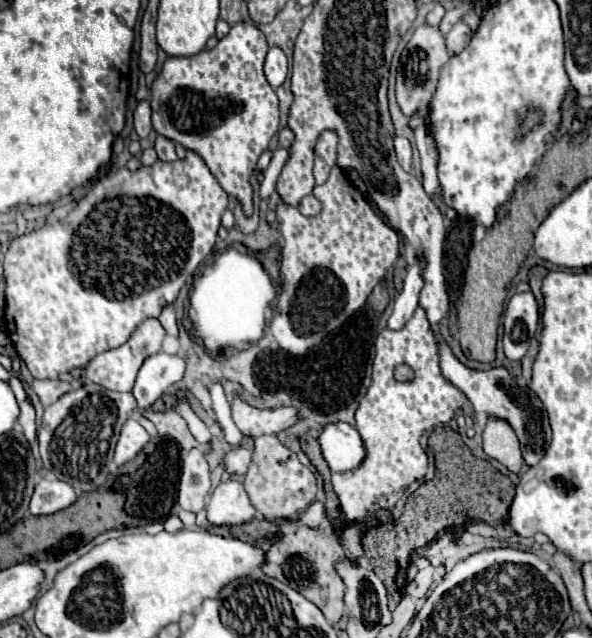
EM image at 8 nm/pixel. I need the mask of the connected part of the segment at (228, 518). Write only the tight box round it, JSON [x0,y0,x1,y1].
[207,478,257,526]

